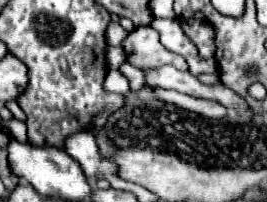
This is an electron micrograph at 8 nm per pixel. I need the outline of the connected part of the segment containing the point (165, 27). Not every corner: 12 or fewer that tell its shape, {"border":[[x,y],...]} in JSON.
{"border":[[155,18],[161,44],[181,54],[189,70],[217,74],[215,60],[201,60],[179,20]]}

